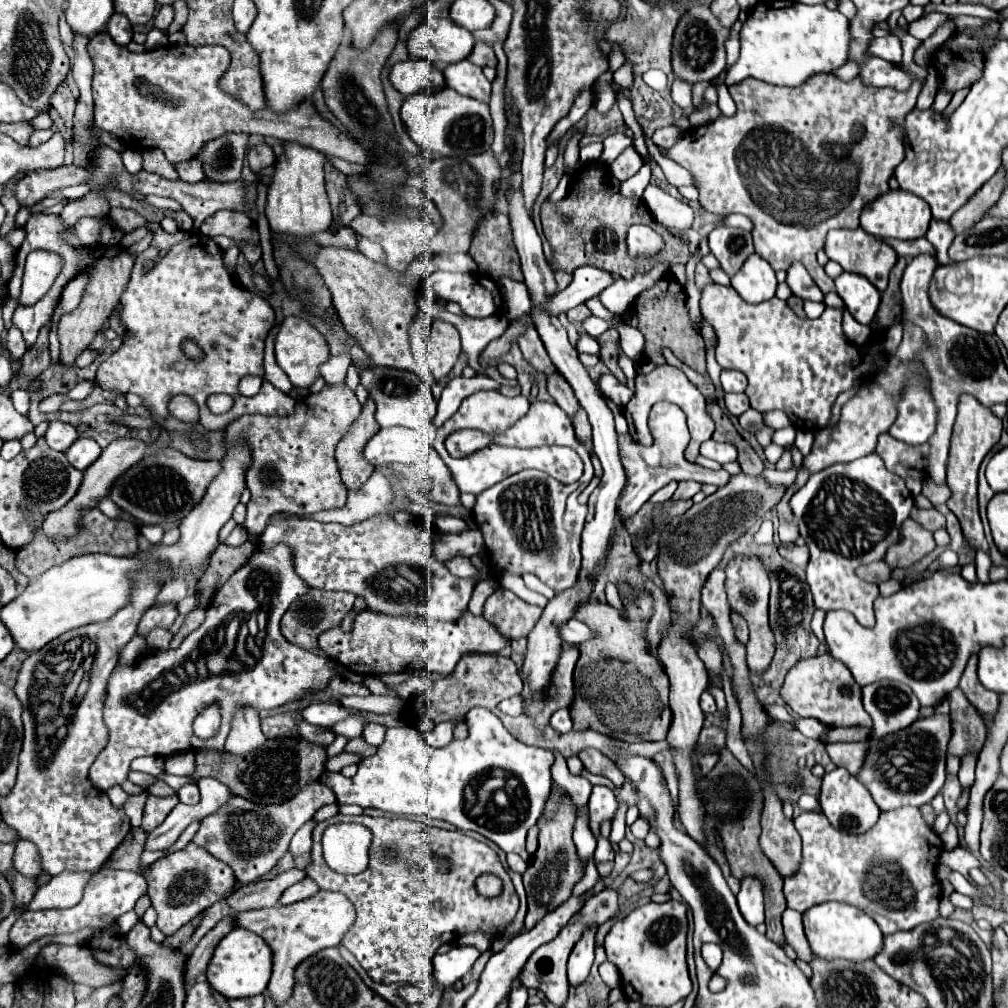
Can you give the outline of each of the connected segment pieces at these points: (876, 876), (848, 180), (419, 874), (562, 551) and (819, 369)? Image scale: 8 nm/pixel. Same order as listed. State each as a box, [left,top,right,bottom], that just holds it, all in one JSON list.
[[784,808,942,936],[658,64,922,294],[306,814,518,984],[472,470,588,594],[700,284,886,430]]

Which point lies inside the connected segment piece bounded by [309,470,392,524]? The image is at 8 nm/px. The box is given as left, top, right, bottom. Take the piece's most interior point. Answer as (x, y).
(374, 496)

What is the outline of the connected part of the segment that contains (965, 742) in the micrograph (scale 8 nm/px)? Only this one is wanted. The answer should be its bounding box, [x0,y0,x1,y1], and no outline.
[948,688,986,756]

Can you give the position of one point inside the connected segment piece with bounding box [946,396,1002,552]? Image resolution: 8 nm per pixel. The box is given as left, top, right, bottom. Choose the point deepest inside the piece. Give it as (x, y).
(976, 430)

